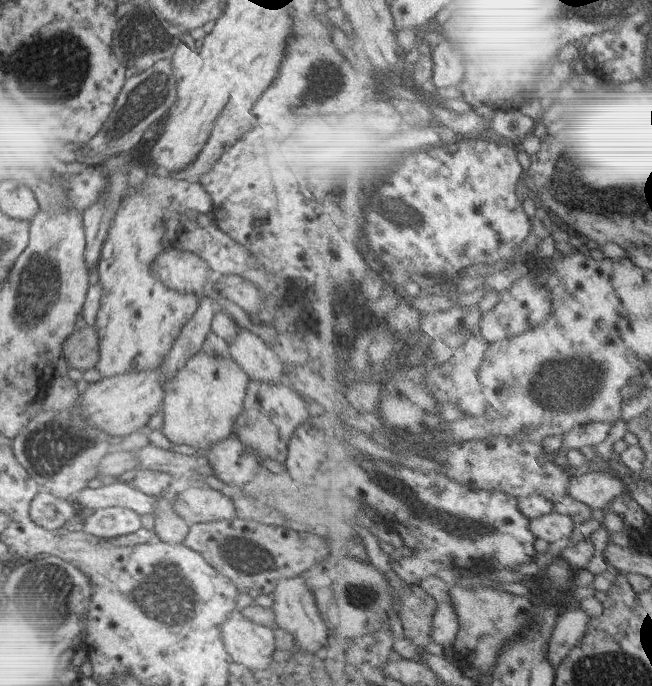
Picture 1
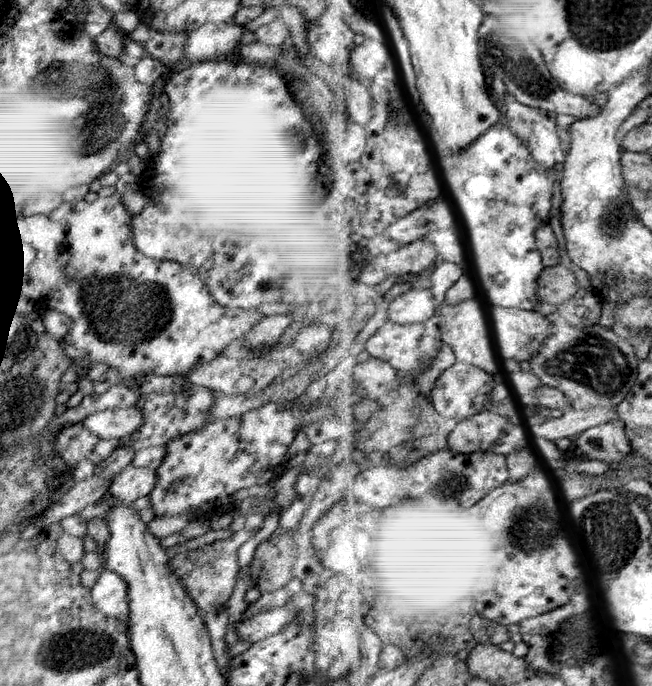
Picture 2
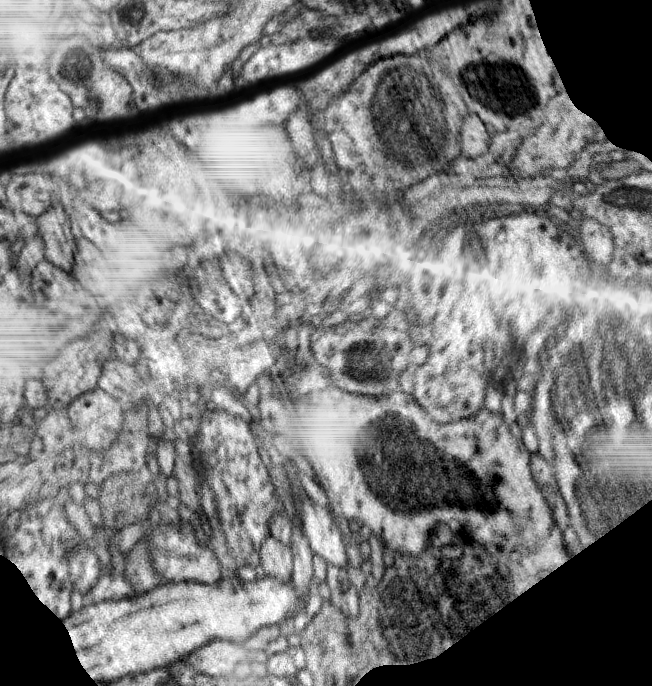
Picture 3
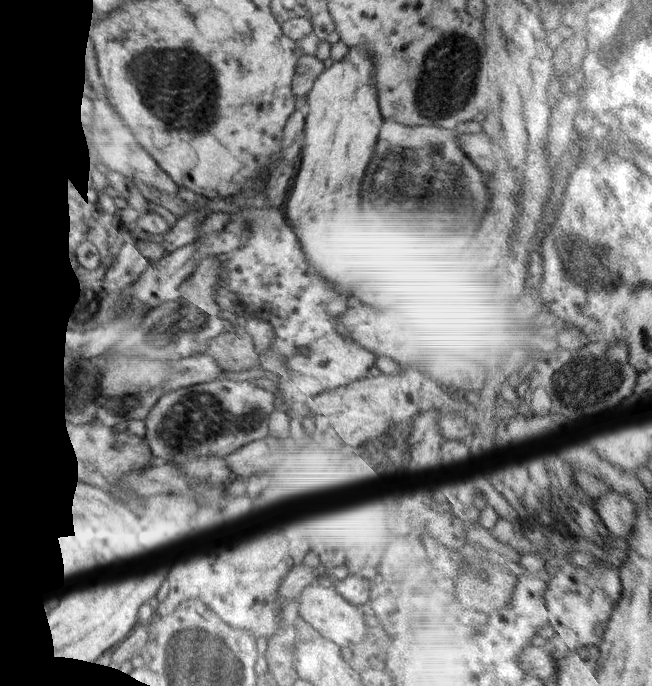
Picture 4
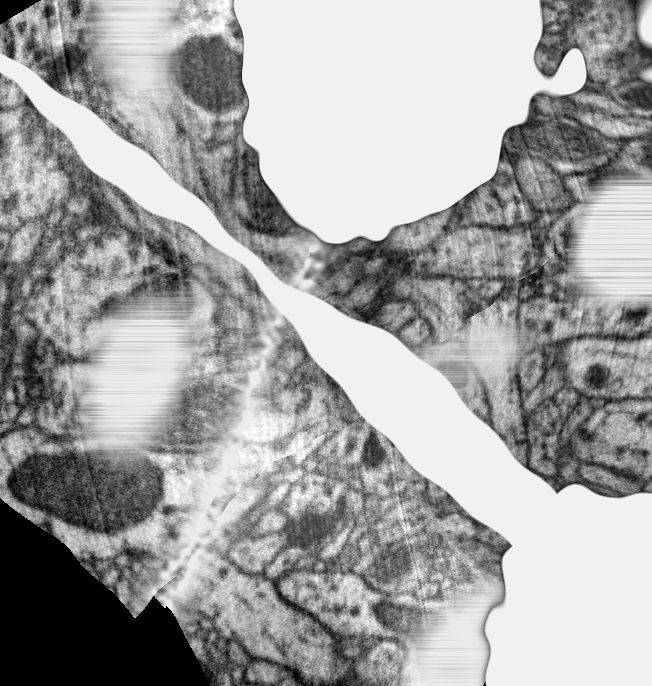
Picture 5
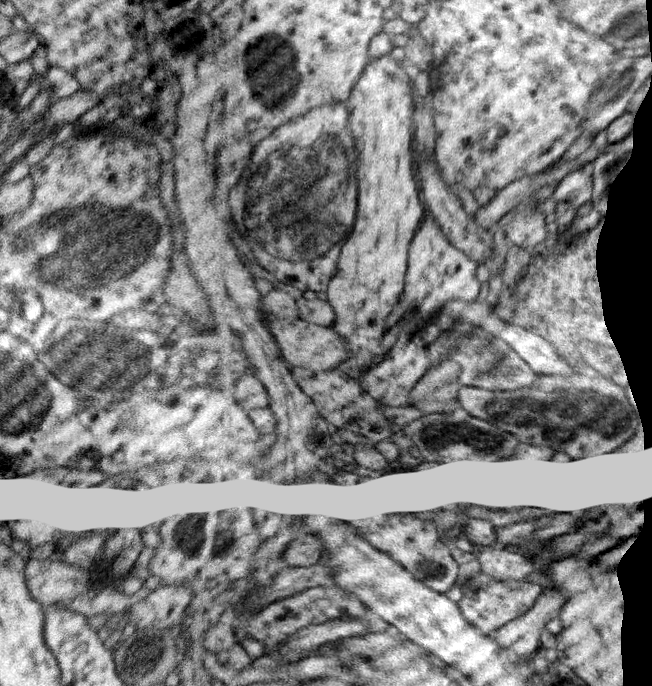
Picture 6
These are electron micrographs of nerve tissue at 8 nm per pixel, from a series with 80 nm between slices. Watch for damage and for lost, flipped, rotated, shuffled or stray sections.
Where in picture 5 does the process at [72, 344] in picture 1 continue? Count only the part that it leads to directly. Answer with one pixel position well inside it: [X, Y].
[542, 182]

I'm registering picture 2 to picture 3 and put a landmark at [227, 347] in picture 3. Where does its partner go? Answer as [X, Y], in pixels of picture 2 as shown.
[342, 371]

